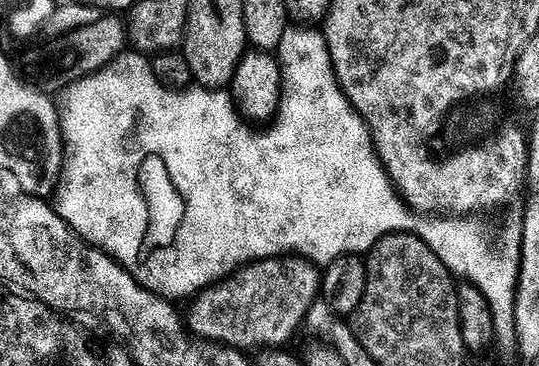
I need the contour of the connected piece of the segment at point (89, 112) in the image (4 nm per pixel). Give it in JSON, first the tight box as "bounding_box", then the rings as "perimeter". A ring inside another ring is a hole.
{"bounding_box":[61,29,479,300],"perimeter":[[[288,29],[283,38],[281,50],[282,53],[291,54],[291,67],[288,65],[285,70],[283,103],[279,105],[277,117],[270,123],[271,130],[263,130],[267,128],[250,130],[246,126],[248,123],[241,117],[232,95],[222,89],[164,86],[155,75],[154,65],[150,61],[146,62],[139,54],[131,54],[132,52],[124,53],[122,58],[116,58],[104,70],[99,70],[87,78],[78,79],[74,83],[75,87],[70,87],[66,93],[74,105],[77,134],[80,136],[79,170],[83,174],[83,186],[77,187],[68,196],[67,203],[64,204],[63,210],[61,209],[61,217],[66,220],[67,225],[76,234],[80,234],[83,241],[88,242],[90,246],[96,246],[97,249],[104,250],[108,256],[114,258],[145,289],[168,300],[194,299],[204,290],[210,290],[212,286],[230,279],[236,272],[252,264],[266,262],[269,258],[298,256],[306,258],[308,262],[314,262],[320,268],[326,268],[339,258],[363,256],[366,255],[366,250],[374,251],[388,234],[418,234],[425,240],[425,244],[435,247],[435,255],[449,269],[455,266],[455,258],[459,258],[459,250],[455,250],[455,242],[467,242],[471,250],[463,250],[463,258],[471,258],[471,262],[463,262],[463,266],[467,266],[467,270],[471,270],[471,266],[479,266],[479,242],[475,242],[475,238],[471,238],[471,234],[467,234],[463,226],[444,226],[441,220],[420,216],[412,212],[407,203],[399,197],[399,191],[395,189],[387,171],[383,169],[379,155],[375,153],[375,144],[371,131],[367,129],[367,123],[357,113],[339,86],[339,77],[335,74],[335,65],[331,63],[331,53],[327,47],[326,38],[318,29],[299,29],[303,30]]]}

